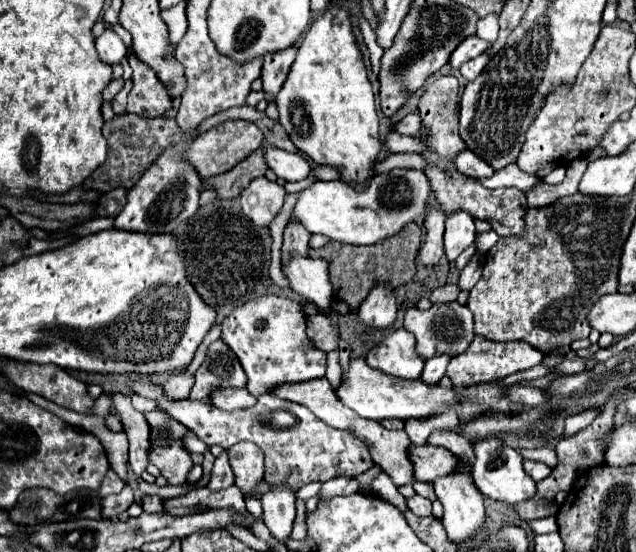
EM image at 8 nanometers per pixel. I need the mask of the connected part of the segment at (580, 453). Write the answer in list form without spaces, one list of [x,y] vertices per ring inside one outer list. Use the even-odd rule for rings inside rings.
[[[611,398],[611,402],[607,402],[605,410],[601,412],[601,416],[595,418],[595,422],[593,422],[589,428],[577,432],[575,436],[561,438],[561,440],[557,442],[555,452],[557,452],[559,464],[557,464],[557,468],[551,472],[549,478],[545,478],[545,480],[539,482],[539,490],[541,490],[541,494],[545,494],[545,498],[555,498],[557,492],[561,492],[561,490],[569,490],[569,488],[573,486],[575,478],[577,478],[575,472],[577,472],[579,468],[585,470],[585,468],[591,468],[591,466],[597,466],[597,464],[603,462],[603,458],[605,458],[603,436],[609,434],[609,432],[613,430],[613,418],[615,418],[615,412],[617,412],[617,398]]]

